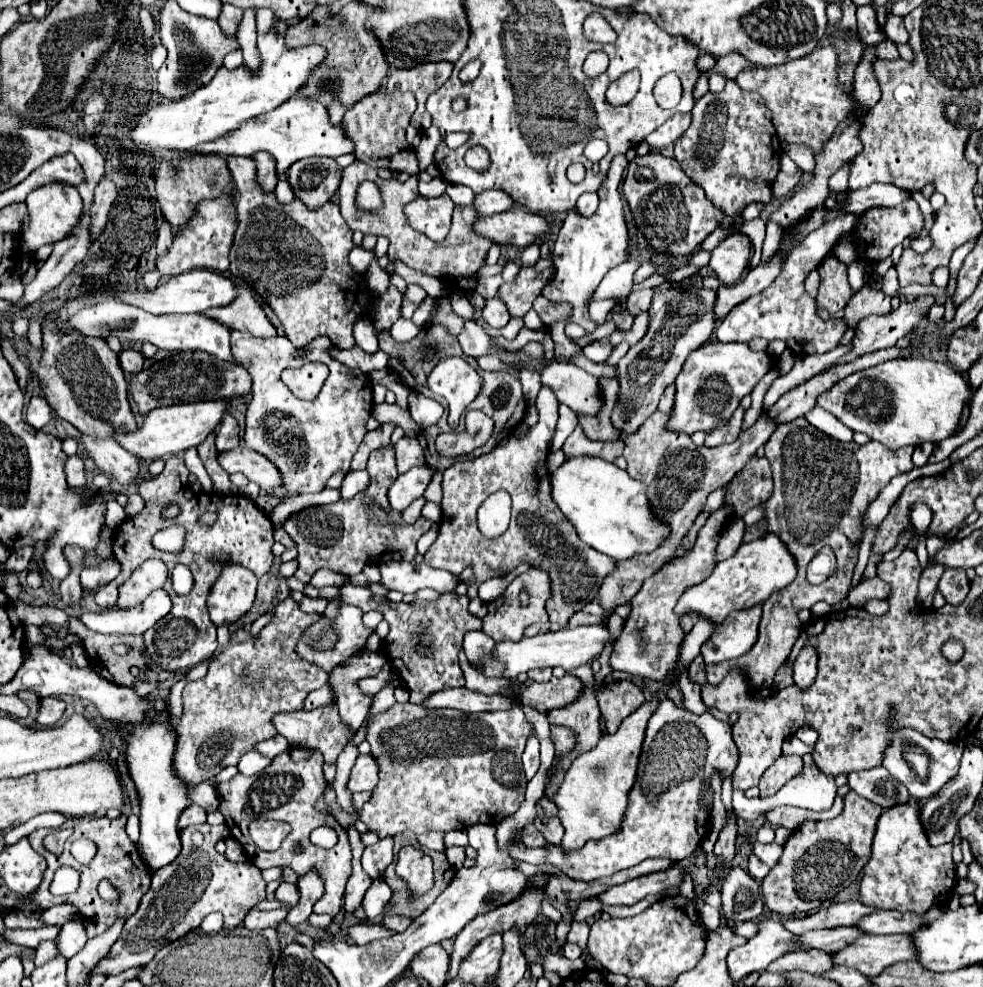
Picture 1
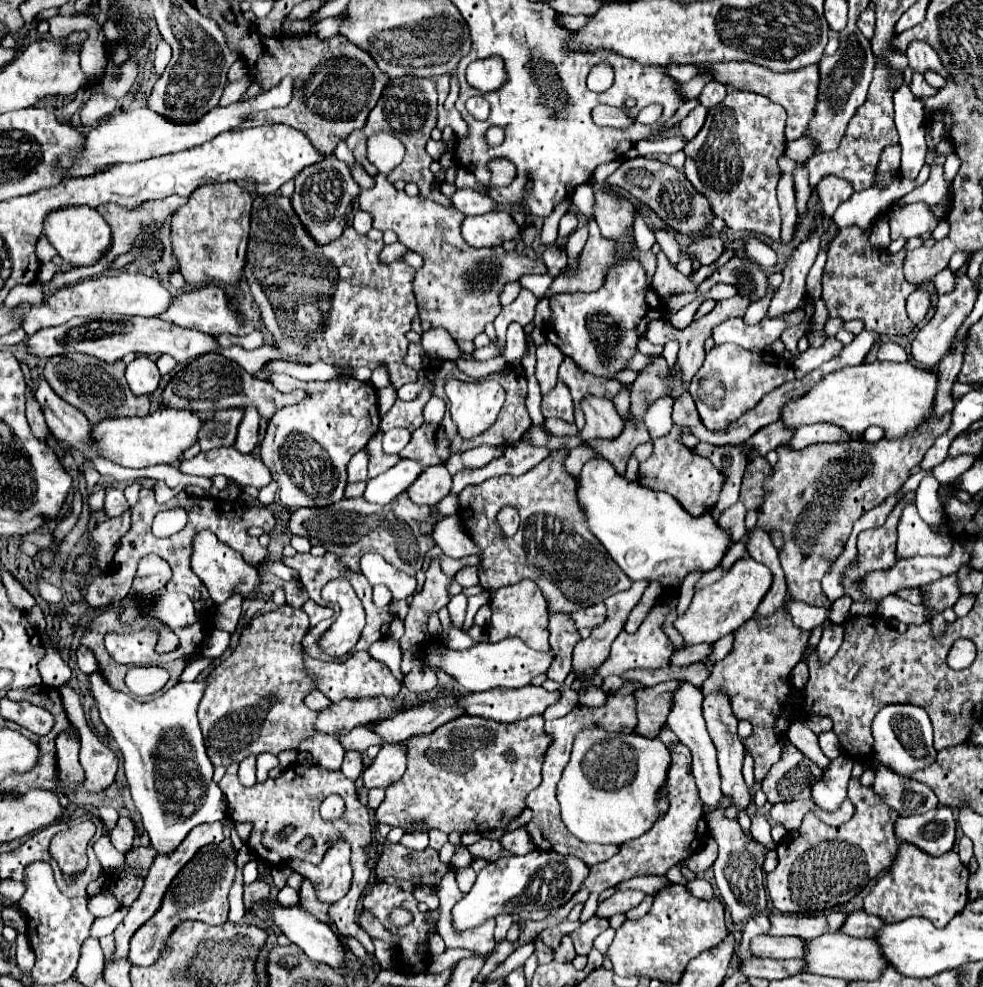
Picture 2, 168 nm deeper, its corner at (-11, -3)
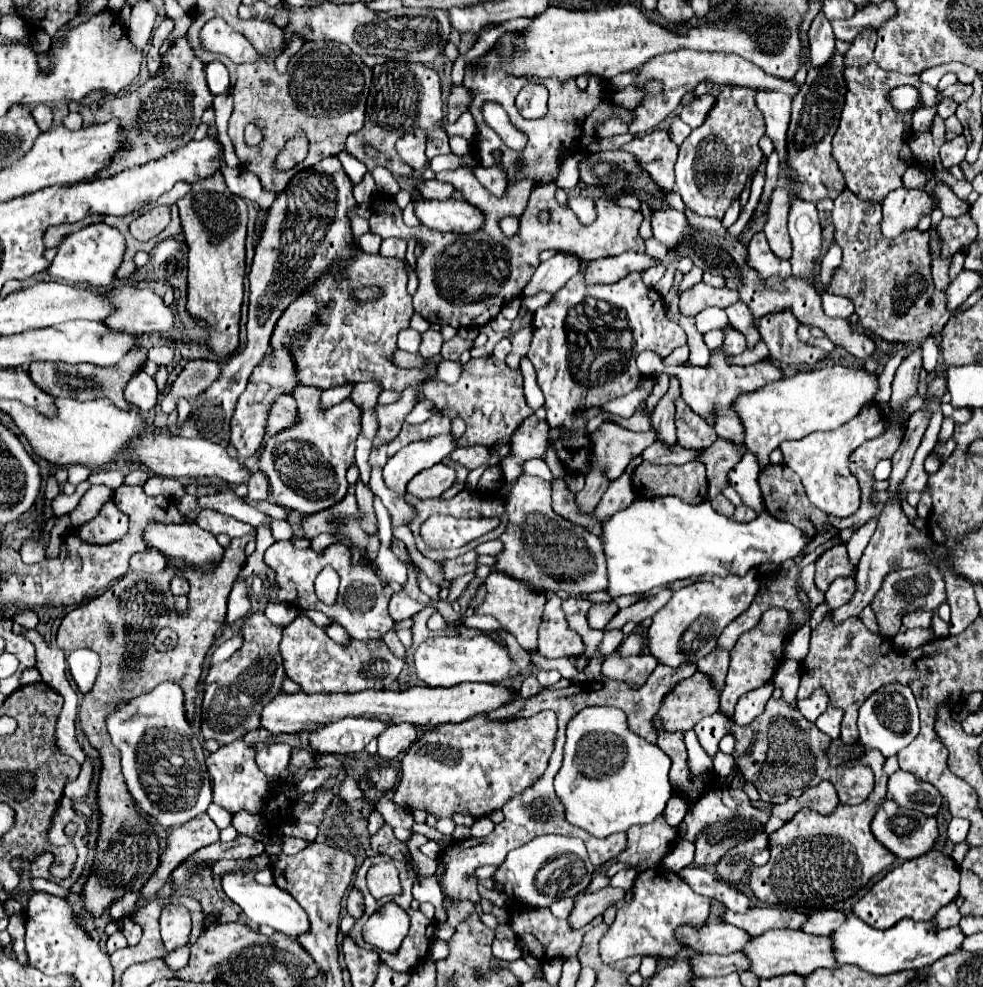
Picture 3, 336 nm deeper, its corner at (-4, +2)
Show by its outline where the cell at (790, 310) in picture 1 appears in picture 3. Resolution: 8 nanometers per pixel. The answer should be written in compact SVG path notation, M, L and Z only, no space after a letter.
M725 326L725 328L721 328L721 330L723 330L723 334L725 334L723 350L725 350L727 354L735 356L735 354L741 354L741 352L747 348L745 336L743 336L739 330L735 330L735 328L731 328L731 326Z

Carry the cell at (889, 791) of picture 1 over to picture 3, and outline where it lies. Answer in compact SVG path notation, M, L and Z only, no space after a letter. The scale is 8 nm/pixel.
M899 770L889 776L889 796L903 808L915 808L923 814L935 816L943 798L935 786L919 780L911 772Z

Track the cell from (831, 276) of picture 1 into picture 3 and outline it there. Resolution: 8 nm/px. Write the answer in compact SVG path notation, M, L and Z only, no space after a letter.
M849 188L835 198L835 208L831 210L835 226L835 242L843 250L843 262L835 270L827 292L847 296L855 304L855 314L859 316L859 330L867 334L877 334L889 342L919 342L927 336L939 336L951 312L945 306L945 292L935 290L931 280L931 258L929 258L929 232L909 230L897 238L885 238L879 230L881 204L859 200Z

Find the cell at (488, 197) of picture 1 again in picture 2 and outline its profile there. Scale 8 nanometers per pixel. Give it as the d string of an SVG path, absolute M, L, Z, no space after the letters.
M456 189L450 203L464 215L482 215L496 209L496 201L490 195L476 193L474 189Z

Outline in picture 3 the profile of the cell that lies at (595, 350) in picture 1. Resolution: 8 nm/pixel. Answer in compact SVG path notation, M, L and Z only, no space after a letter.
M715 329L703 334L703 339L707 347L713 350L723 345L724 334L721 330Z

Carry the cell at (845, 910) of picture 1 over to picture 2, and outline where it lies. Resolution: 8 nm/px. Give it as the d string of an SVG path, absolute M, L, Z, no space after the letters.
M770 913L770 935L790 935L800 939L814 939L816 935L828 933L832 927L824 917L806 917L806 915L782 915Z

